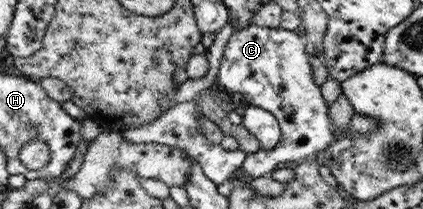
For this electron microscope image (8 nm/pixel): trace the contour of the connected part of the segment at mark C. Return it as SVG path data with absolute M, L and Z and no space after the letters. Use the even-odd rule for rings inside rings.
M249 24L245 29L235 31L227 41L221 63L219 63L218 72L216 75L216 82L220 87L224 88L228 94L232 92L239 92L245 96L247 102L251 105L261 107L269 111L277 121L281 129L281 139L279 142L267 150L261 149L257 153L249 152L243 161L242 166L237 170L243 178L249 178L252 181L264 175L270 174L275 169L279 168L279 164L286 164L287 166L298 166L301 162L305 162L313 156L320 155L323 150L329 148L332 144L341 138L341 136L359 136L363 134L364 138L369 138L370 134L379 128L379 122L364 115L363 113L354 113L349 121L347 127L341 129L333 129L331 127L331 117L329 117L330 107L327 105L321 89L315 83L313 70L307 56L304 39L298 33L285 30L279 27L263 27L259 25Z

